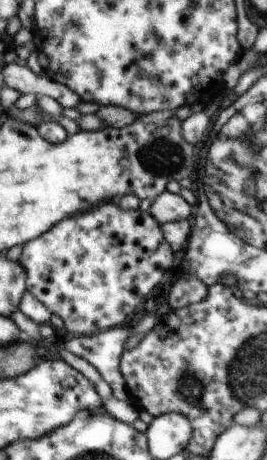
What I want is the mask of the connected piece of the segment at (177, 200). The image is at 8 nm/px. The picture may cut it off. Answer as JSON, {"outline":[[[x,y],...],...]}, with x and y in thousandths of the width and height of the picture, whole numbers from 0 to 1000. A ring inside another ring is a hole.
{"outline":[[[618,415],[569,437],[554,463],[610,491],[614,485],[712,478],[715,450],[678,424]]]}

